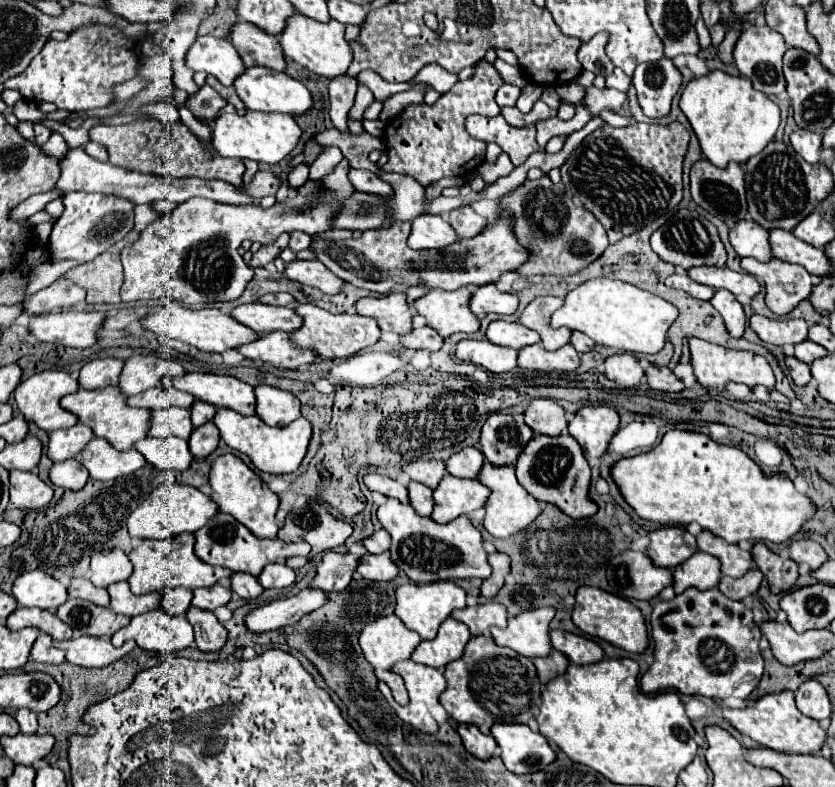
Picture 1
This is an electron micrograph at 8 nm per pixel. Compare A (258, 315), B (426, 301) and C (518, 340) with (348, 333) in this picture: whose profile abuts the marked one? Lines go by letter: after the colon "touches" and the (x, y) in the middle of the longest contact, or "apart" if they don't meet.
A: touches (301, 319)
B: apart
C: apart

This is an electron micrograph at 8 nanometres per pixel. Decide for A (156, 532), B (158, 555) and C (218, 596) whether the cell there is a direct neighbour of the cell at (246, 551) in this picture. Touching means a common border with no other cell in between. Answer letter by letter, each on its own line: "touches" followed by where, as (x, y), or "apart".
A: touches (205, 522)
B: touches (212, 564)
C: apart

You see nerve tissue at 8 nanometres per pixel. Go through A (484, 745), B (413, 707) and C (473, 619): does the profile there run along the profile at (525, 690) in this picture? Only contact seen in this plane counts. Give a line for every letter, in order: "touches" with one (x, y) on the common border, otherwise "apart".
A: touches (476, 726)
B: touches (446, 685)
C: touches (480, 634)

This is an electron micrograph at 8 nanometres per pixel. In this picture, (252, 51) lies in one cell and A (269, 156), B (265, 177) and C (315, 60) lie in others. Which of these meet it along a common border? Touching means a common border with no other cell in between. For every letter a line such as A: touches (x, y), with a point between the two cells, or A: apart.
A: apart
B: apart
C: touches (281, 47)

